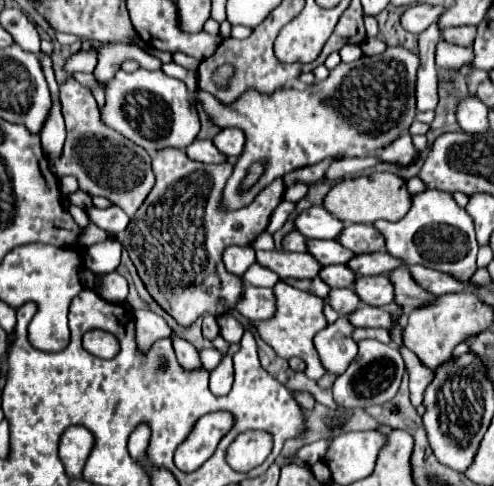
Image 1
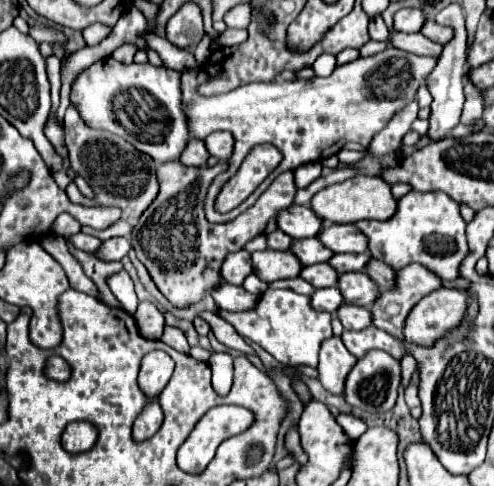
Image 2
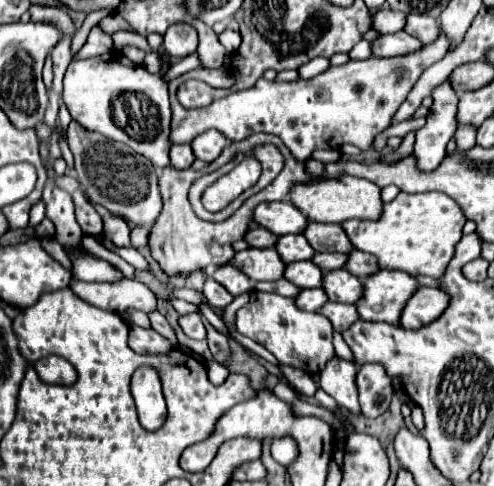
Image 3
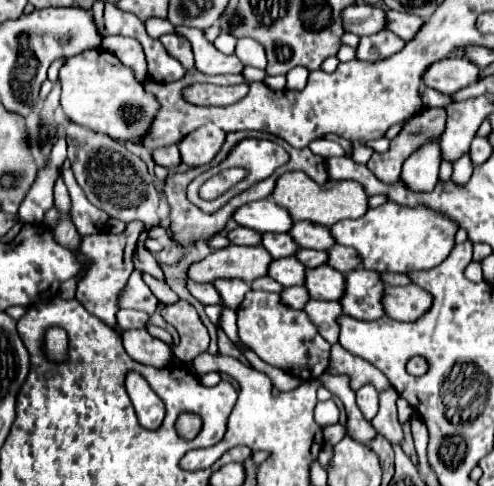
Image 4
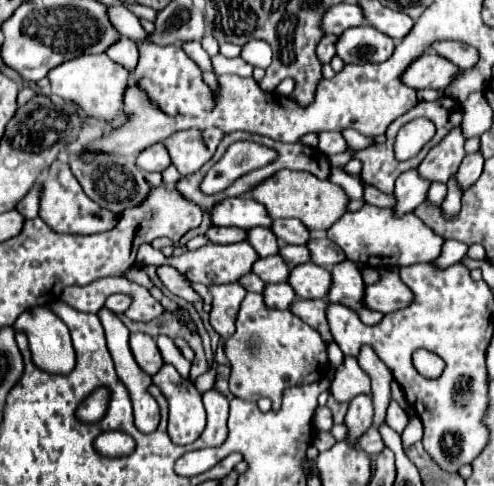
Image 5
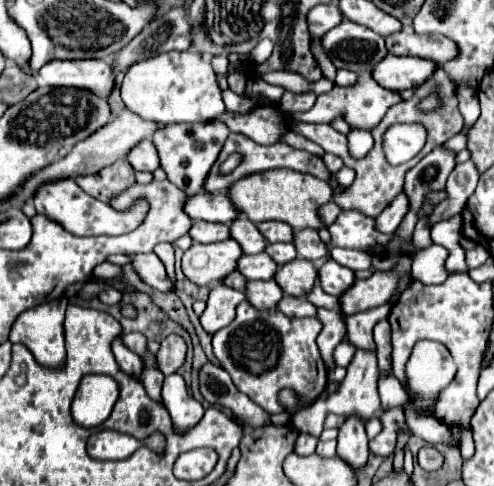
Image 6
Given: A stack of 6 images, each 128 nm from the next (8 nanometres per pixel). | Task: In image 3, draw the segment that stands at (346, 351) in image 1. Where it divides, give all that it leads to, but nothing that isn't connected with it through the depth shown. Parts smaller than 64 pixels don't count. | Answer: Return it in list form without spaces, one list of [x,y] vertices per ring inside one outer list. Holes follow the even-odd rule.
[[[334,356],[320,372],[320,388],[330,394],[338,406],[346,406],[350,412],[360,412],[356,400],[356,364]]]

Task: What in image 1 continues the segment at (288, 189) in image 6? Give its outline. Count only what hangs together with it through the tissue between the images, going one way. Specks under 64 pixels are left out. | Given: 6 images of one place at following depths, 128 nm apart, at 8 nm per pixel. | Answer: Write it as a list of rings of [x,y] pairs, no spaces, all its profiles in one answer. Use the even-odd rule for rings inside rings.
[[[374,172],[372,176],[358,176],[338,182],[326,196],[324,208],[332,212],[338,220],[344,220],[344,224],[350,222],[362,222],[372,224],[376,220],[400,220],[412,206],[412,196],[406,190],[406,180],[392,174],[392,172]]]

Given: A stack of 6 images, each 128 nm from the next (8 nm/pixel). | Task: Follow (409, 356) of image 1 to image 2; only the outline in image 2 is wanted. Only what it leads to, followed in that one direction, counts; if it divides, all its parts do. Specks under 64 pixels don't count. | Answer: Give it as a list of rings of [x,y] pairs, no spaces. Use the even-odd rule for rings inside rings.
[[[416,368],[414,374],[412,374],[412,378],[410,378],[410,384],[408,384],[408,388],[406,388],[406,404],[408,404],[410,408],[420,406],[420,398],[418,398],[418,376],[420,376],[420,370]]]

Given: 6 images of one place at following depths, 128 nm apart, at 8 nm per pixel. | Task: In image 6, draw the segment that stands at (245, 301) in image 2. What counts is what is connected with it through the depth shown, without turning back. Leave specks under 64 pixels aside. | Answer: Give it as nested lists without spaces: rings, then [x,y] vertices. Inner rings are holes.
[[[136,254],[132,256],[132,266],[138,270],[140,278],[150,284],[152,288],[160,292],[170,292],[172,282],[166,274],[164,264],[160,264],[160,258],[156,254]]]

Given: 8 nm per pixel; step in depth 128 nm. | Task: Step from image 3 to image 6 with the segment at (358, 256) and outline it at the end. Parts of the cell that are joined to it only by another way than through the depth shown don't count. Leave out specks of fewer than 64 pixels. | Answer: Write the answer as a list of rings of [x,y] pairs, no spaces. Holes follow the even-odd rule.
[[[310,228],[308,230],[298,230],[296,232],[296,250],[298,250],[298,256],[306,258],[306,260],[322,260],[328,256],[328,248],[326,244],[320,240],[318,232],[312,232]]]

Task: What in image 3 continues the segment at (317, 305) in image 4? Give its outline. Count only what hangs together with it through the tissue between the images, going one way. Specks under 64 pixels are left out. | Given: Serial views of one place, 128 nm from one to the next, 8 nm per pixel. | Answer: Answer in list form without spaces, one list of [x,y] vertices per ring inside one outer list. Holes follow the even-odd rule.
[[[328,302],[320,312],[322,312],[324,316],[328,316],[328,320],[332,320],[334,330],[338,330],[338,332],[344,332],[348,326],[352,326],[352,324],[360,318],[356,306],[352,306],[352,304]]]

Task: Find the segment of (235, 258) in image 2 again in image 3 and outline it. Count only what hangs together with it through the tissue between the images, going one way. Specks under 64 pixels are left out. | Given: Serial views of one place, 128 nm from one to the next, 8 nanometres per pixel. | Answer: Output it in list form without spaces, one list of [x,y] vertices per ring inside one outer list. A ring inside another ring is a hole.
[[[224,264],[224,266],[216,268],[212,278],[216,282],[220,282],[224,288],[228,288],[228,292],[232,292],[232,296],[240,296],[242,292],[246,292],[250,288],[250,278],[232,264]]]

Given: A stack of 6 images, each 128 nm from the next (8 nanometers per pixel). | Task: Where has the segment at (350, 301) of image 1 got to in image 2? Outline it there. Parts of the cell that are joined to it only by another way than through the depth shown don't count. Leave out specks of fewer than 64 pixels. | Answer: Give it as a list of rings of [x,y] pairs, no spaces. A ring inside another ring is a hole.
[[[336,286],[334,288],[316,290],[314,296],[312,296],[312,306],[316,310],[326,310],[330,314],[334,314],[342,304],[344,304],[344,296],[342,296],[342,292]]]

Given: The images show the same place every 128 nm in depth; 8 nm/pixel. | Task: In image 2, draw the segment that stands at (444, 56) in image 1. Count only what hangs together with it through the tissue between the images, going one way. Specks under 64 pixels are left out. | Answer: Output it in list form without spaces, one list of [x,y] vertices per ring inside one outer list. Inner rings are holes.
[[[394,32],[392,34],[392,46],[412,52],[412,54],[422,54],[422,56],[432,56],[432,58],[440,58],[442,54],[442,46],[428,40],[426,36],[418,34],[404,34],[404,32]]]

